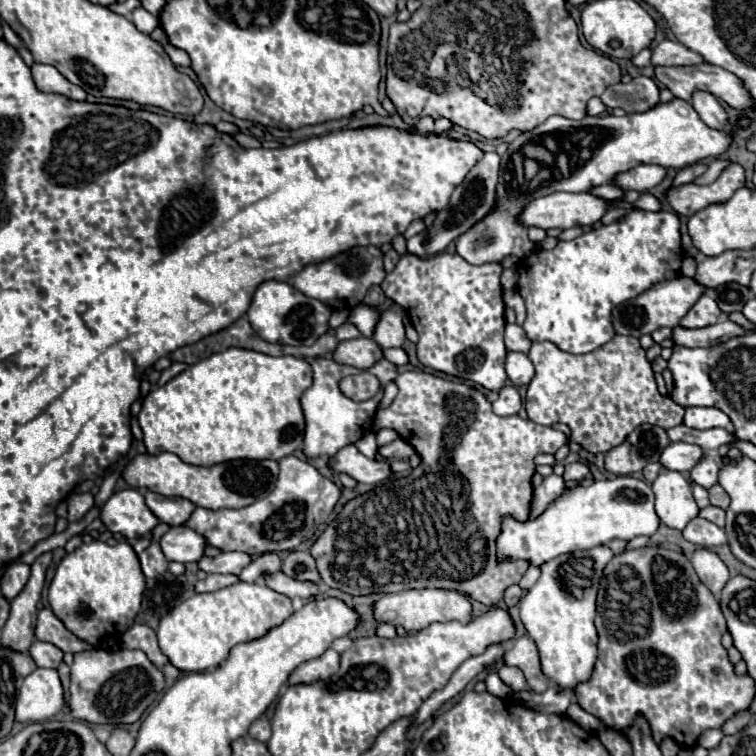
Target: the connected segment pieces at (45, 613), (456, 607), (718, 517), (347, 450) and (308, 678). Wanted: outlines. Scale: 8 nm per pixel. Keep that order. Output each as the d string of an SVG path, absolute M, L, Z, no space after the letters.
M44 607L38 611L38 621L36 621L36 629L34 629L34 637L38 641L48 641L52 645L56 645L58 649L62 649L64 653L78 653L78 651L86 651L92 649L88 643L80 641L78 637L72 637L72 633L68 633L68 629L62 625L62 621L52 613L50 607Z
M408 589L400 593L390 593L380 597L374 603L374 619L378 623L392 623L396 627L404 627L406 631L420 631L436 621L460 621L468 623L472 619L470 599L456 591L446 589Z
M708 505L708 507L700 509L700 513L698 513L698 515L700 515L702 519L708 519L708 521L716 523L718 527L724 527L724 509L720 509L720 507Z
M346 445L336 455L328 459L328 467L332 471L346 473L358 483L378 483L390 475L388 463L384 459L368 459L364 457L356 445Z
M326 649L320 657L300 663L300 665L290 673L288 683L290 683L290 685L298 685L298 683L322 681L322 679L332 677L332 673L336 673L336 669L340 669L340 655L338 655L334 649Z

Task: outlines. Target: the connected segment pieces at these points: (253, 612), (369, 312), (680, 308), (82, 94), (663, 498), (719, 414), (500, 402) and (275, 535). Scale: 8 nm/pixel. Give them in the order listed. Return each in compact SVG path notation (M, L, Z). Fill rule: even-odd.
M236 583L214 593L196 593L176 605L158 625L158 645L168 661L184 671L204 671L228 659L228 653L238 643L248 643L264 637L270 629L282 625L294 613L292 601L266 587L264 583Z
M360 303L360 305L356 305L356 307L352 309L348 321L354 323L354 325L360 329L360 333L370 339L372 333L374 333L374 327L376 327L376 323L378 323L378 317L380 317L380 311L378 311L376 307L366 305L366 303Z
M684 275L656 283L652 289L644 291L640 297L630 299L618 307L618 313L614 313L614 329L620 335L640 337L640 335L652 333L660 327L676 327L704 291L706 291L704 285L700 285L696 279L684 277Z
M34 63L30 69L32 69L34 83L36 83L36 87L40 91L44 91L44 93L60 93L60 95L66 95L66 97L70 97L74 101L84 101L86 99L86 91L82 87L78 87L78 85L72 85L52 65Z
M664 471L652 481L656 495L656 513L662 523L672 529L684 529L698 513L698 505L692 497L692 487L678 471Z
M688 407L684 413L684 425L692 429L714 429L714 427L732 429L730 417L716 407Z
M506 385L498 391L498 399L492 403L496 415L516 415L522 407L522 397L514 385Z
M282 457L278 465L280 475L276 487L264 499L242 509L212 511L196 507L184 525L200 533L208 547L216 547L220 551L244 551L252 557L258 557L262 553L296 549L304 539L310 539L316 533L318 525L328 521L342 489L298 457Z

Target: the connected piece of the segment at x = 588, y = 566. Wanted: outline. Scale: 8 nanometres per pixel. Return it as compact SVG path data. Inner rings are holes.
M606 547L564 553L542 565L542 575L520 601L520 619L540 651L542 673L560 689L574 691L578 683L590 679L596 663L598 635L594 627L596 591L604 565L614 557Z

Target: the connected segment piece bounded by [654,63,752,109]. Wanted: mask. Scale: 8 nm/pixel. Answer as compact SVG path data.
M706 63L704 65L682 65L682 67L656 67L656 79L666 85L676 97L688 101L696 89L708 91L714 97L726 101L734 109L752 107L752 97L740 85L738 77L732 77L726 69Z

